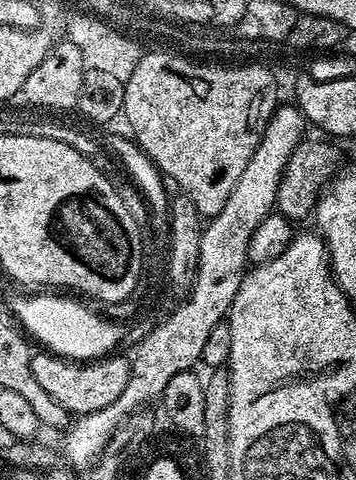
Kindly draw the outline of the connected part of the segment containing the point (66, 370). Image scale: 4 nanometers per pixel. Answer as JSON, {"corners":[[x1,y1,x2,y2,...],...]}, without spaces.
{"corners":[[53,353,44,354,46,355,31,354,32,373,36,381,40,381,44,393,48,393,52,401,64,405,71,416,87,415,96,409,104,409,104,405,112,405,112,401,116,401,116,397,124,393,124,385,128,385,130,359,118,355,119,353,97,361,67,361]]}

